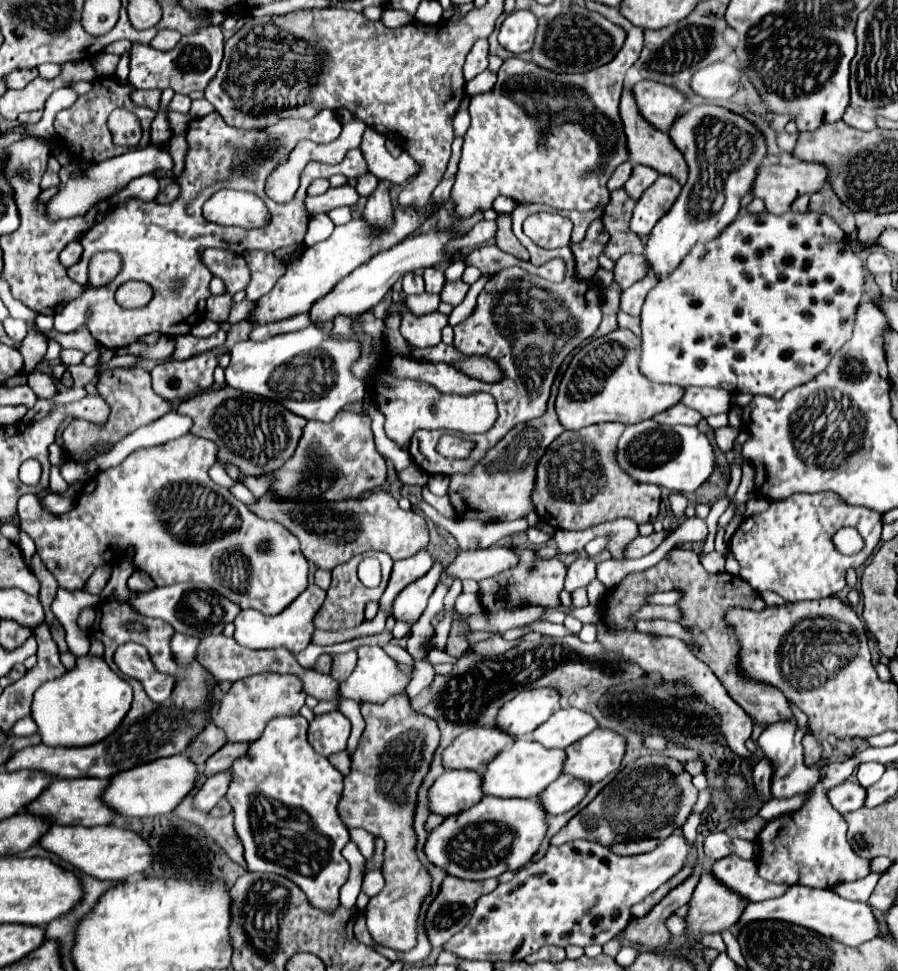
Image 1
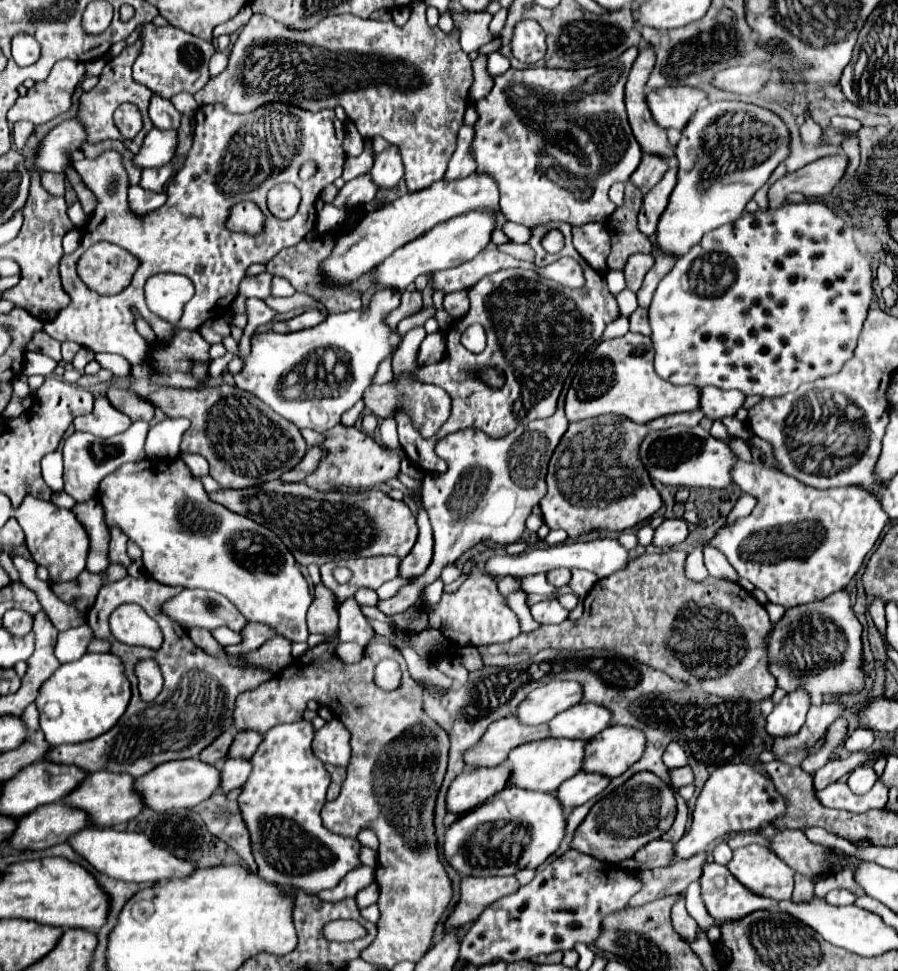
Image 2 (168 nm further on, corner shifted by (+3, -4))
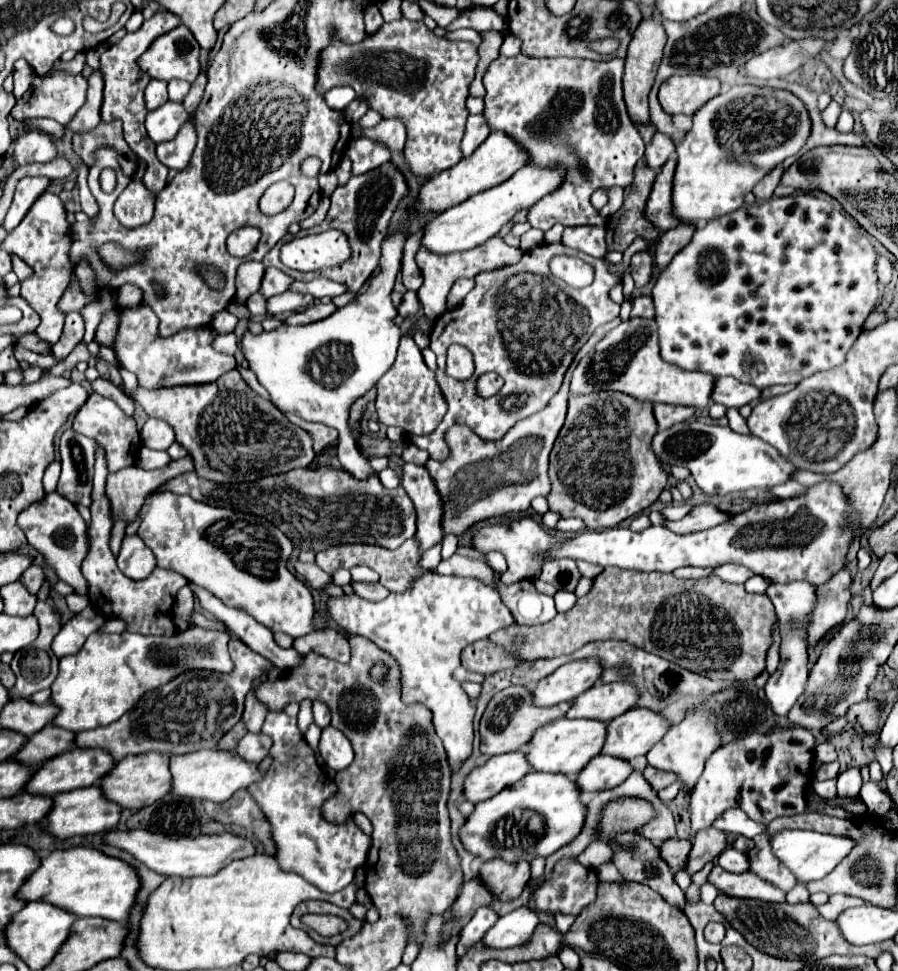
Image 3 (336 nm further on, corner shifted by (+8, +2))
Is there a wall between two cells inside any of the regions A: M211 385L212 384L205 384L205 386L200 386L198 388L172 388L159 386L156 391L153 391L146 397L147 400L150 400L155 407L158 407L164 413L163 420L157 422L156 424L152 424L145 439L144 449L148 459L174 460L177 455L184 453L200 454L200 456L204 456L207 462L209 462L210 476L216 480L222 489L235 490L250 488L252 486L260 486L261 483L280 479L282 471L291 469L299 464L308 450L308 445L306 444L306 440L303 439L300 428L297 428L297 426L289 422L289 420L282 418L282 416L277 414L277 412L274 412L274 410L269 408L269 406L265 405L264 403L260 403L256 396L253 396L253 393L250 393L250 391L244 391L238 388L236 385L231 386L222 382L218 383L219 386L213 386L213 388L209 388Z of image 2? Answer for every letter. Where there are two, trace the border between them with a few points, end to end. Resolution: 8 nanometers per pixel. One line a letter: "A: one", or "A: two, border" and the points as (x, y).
A: two, border (164, 417), (183, 416), (190, 422), (179, 442), (181, 453)

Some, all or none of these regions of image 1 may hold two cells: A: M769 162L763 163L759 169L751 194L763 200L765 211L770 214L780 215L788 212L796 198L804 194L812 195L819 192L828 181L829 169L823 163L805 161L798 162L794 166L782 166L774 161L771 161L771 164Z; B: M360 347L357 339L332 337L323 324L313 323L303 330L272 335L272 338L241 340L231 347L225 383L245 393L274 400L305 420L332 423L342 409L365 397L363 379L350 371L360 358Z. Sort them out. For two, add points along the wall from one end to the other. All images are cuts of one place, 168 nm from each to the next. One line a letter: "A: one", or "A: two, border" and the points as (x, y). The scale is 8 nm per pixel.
A: one
B: one

